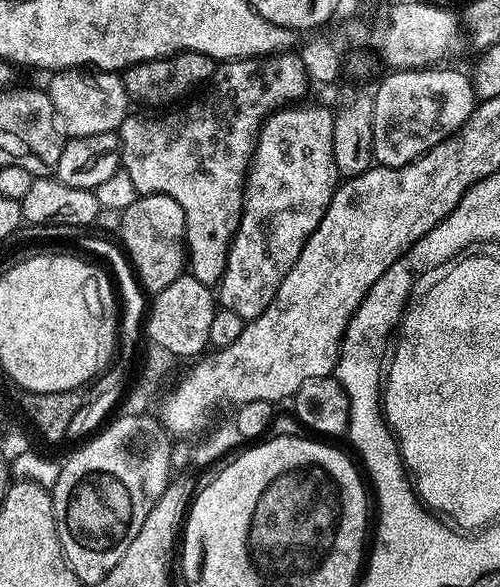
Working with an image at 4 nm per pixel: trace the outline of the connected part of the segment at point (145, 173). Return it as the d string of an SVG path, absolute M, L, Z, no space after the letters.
M299 53L233 58L221 61L203 89L191 100L163 112L129 113L120 125L120 161L130 180L134 180L137 195L165 194L182 206L190 273L202 284L215 287L224 275L232 239L244 215L246 179L253 165L261 127L272 114L299 103L299 98L307 92L308 86L310 79Z

